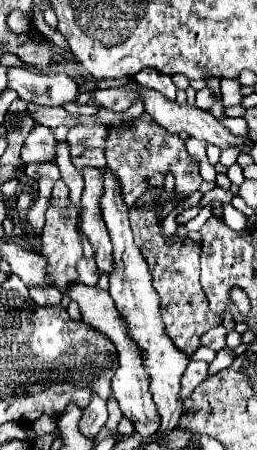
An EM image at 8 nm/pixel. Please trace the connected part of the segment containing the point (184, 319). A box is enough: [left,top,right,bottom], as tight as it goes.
[132,206,222,354]

